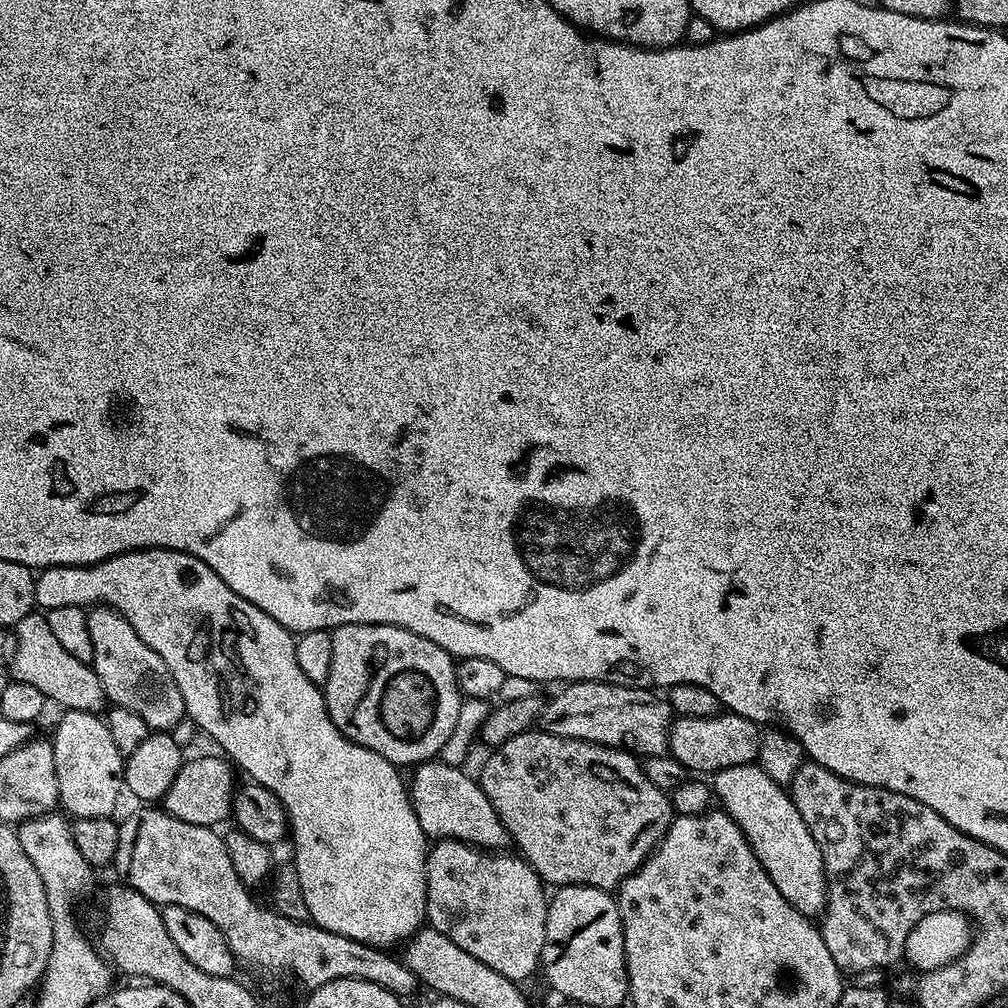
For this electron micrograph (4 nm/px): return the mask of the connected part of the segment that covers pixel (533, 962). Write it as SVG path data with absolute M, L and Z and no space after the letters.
M438 840L429 847L428 861L426 862L426 902L428 910L426 920L431 927L436 928L442 934L446 934L450 938L450 942L455 942L457 946L462 946L462 950L466 950L466 954L474 954L474 958L478 958L478 962L486 962L486 966L490 966L490 970L498 970L498 974L502 974L506 978L517 982L524 982L524 979L531 974L532 971L541 967L540 955L544 949L546 942L546 914L548 913L549 897L544 896L546 885L540 879L534 869L529 866L528 861L519 855L504 856L508 854L497 854L492 850L483 848L473 848L470 844L463 844L461 840Z

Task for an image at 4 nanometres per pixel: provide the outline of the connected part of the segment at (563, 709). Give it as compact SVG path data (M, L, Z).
M573 680L561 688L564 689L544 705L543 731L558 738L609 744L611 748L623 745L641 757L662 756L668 752L674 713L667 699L653 689L607 684L601 680Z

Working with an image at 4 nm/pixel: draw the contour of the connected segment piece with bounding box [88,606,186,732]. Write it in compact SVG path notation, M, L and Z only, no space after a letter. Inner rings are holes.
M96 606L88 612L90 626L90 642L94 642L94 658L91 666L98 674L98 682L102 682L102 690L106 694L108 704L125 708L138 714L142 722L150 730L172 732L185 719L186 713L182 702L182 690L178 690L178 682L174 682L174 674L170 674L170 666L138 638L134 626L122 618L112 608Z

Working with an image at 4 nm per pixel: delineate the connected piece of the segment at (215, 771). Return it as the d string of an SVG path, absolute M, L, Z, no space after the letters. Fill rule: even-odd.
M223 755L196 756L185 759L184 765L178 770L178 778L166 790L162 807L174 818L182 818L182 822L190 822L194 826L220 826L232 814L232 798L238 780L232 777L234 768Z

